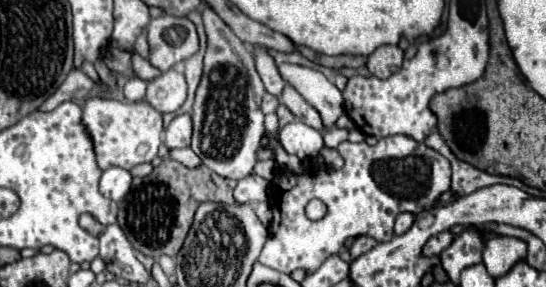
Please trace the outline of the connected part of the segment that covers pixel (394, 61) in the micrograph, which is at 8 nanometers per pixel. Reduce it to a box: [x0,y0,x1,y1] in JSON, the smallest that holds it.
[368,46,404,78]

